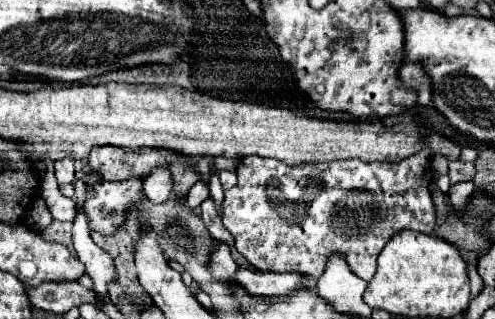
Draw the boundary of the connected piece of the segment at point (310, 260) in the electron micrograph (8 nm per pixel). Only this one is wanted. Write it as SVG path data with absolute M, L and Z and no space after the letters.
M427 146L395 164L333 160L325 164L289 166L275 158L247 156L239 160L237 176L239 182L231 190L225 190L223 226L233 234L237 252L263 272L299 272L319 278L325 272L329 256L341 254L349 260L353 274L369 282L377 270L377 256L389 238L401 230L433 234L435 228L435 208L429 192L433 170Z

